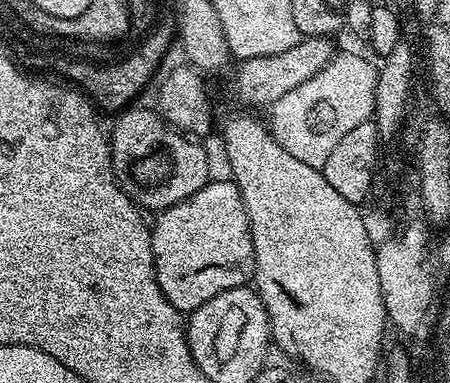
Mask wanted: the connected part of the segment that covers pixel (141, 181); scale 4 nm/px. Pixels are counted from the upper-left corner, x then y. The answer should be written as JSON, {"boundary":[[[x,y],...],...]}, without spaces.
{"boundary":[[[155,109],[132,110],[119,115],[116,127],[110,130],[112,171],[129,198],[145,211],[159,212],[194,196],[210,181],[212,166],[199,141],[165,122]]]}

